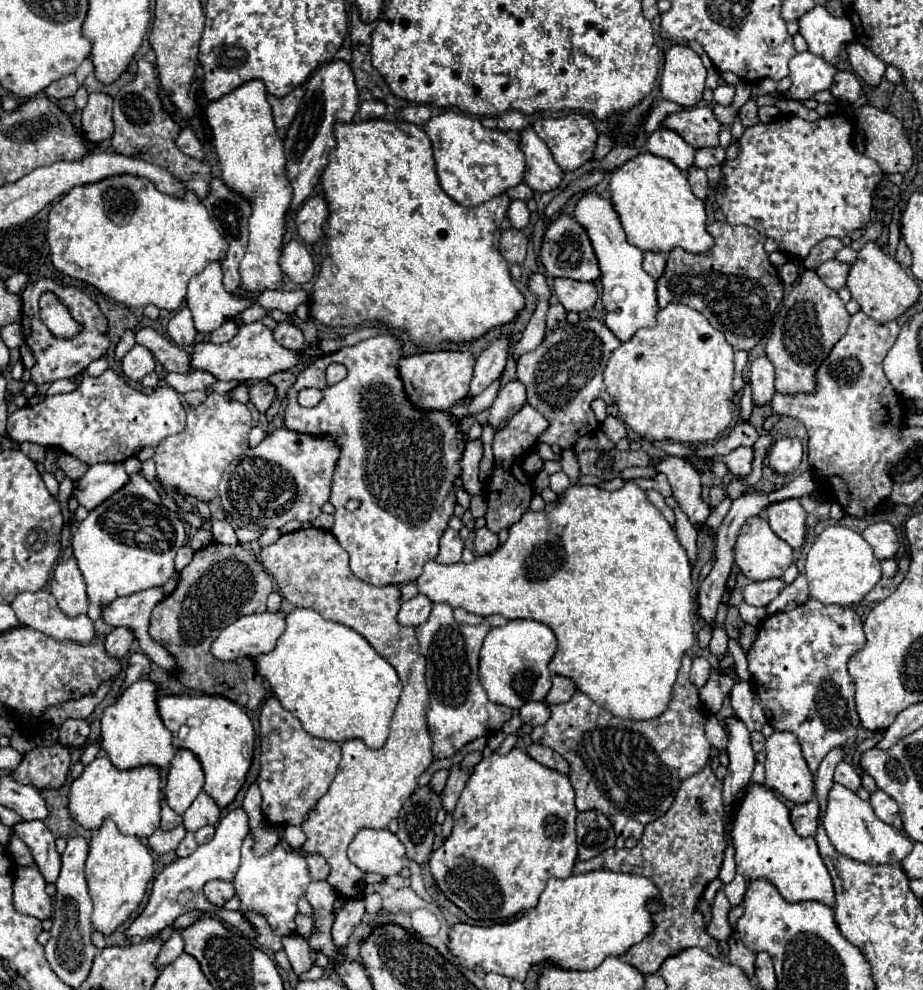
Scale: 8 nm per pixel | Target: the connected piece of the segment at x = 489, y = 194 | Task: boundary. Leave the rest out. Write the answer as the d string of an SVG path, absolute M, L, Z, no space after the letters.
M451 110L431 118L425 124L425 132L433 144L441 188L455 202L463 206L479 206L523 182L525 156L519 148L517 132L485 130L477 118L469 118Z

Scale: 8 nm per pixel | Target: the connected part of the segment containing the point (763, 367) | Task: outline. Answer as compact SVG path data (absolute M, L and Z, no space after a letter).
M767 356L757 358L751 362L751 390L753 390L753 404L755 406L765 406L771 402L775 388L773 388L773 380L775 380L775 372L773 372L773 364L769 362Z

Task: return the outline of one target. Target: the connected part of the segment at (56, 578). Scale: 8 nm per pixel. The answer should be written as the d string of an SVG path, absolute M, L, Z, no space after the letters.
M69 558L67 562L55 566L53 578L49 582L49 592L69 618L87 614L89 600L85 594L85 580L75 558Z

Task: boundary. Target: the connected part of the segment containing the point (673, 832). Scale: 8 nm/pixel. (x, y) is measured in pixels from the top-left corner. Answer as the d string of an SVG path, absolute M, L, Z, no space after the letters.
M707 764L699 774L693 774L691 778L683 780L681 788L677 790L673 806L661 818L657 818L655 822L645 826L643 836L635 848L611 848L611 850L605 850L603 854L599 854L587 862L575 864L575 868L573 868L575 874L605 868L605 870L613 870L613 872L629 872L629 874L647 876L659 888L659 900L647 902L647 910L649 910L651 922L653 922L651 934L647 934L647 938L643 938L643 942L631 946L627 950L627 954L623 954L623 960L627 960L639 972L653 974L659 970L659 966L663 964L663 960L667 956L677 954L677 952L691 948L691 946L699 946L705 952L709 952L711 956L719 956L717 940L705 932L705 920L703 920L703 914L697 910L697 904L703 896L705 886L717 878L719 866L723 862L723 850L725 850L725 826L723 826L725 822L723 822L723 818L725 816L723 816L723 802L721 802L721 780L717 780L711 766Z

